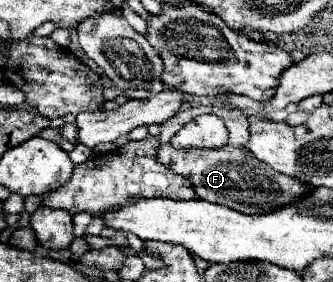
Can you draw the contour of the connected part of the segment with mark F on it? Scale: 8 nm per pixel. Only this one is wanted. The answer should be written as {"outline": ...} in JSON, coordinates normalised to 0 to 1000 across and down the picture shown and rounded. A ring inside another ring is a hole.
{"outline":[[[547,376],[535,411],[517,411],[498,426],[498,440],[480,440],[480,553],[474,574],[498,582],[517,596],[529,617],[547,617],[577,638],[583,674],[601,709],[643,716],[685,730],[697,745],[733,752],[733,759],[799,759],[811,745],[829,745],[841,730],[859,730],[883,716],[895,695],[919,688],[931,674],[925,652],[907,652],[889,631],[853,624],[841,610],[823,610],[811,589],[787,582],[769,567],[733,511],[751,489],[751,418],[727,404],[715,383],[685,383],[685,376]],[[601,404],[649,404],[673,426],[685,468],[691,468],[691,504],[667,525],[565,525],[565,532],[529,532],[511,511],[511,489],[547,454],[547,440],[583,426]]]}

